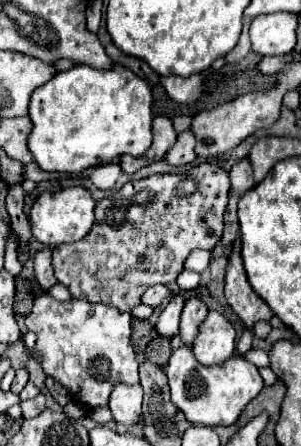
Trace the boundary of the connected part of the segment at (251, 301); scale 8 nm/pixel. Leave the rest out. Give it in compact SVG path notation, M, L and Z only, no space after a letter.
M237 233L233 241L233 249L229 255L227 275L225 275L225 297L231 309L241 317L241 321L251 327L257 321L269 321L273 311L269 305L253 291L247 281L243 259L241 259L241 235Z

